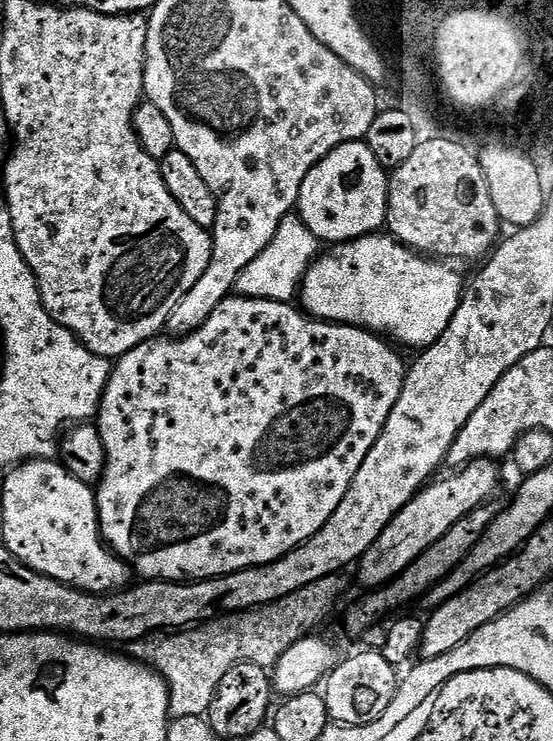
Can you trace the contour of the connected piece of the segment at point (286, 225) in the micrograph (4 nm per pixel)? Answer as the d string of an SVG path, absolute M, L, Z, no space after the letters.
M299 214L283 216L274 238L270 238L270 246L266 246L266 250L262 250L262 254L258 254L242 274L238 274L235 291L241 296L259 300L295 301L308 267L316 260L321 248L321 241L304 225Z

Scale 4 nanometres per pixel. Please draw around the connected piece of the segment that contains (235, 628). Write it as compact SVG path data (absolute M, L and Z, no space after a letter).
M339 575L318 578L318 582L310 582L310 586L302 586L302 590L294 590L294 594L286 594L286 598L278 598L250 612L233 612L199 626L189 627L187 630L176 630L171 634L153 634L143 640L133 640L130 645L131 655L164 677L170 694L168 711L173 717L204 716L222 678L226 678L226 674L235 664L254 662L263 668L275 669L282 654L286 654L286 650L290 650L294 642L319 629L316 627L335 610L336 603L344 592L344 584L340 579Z

